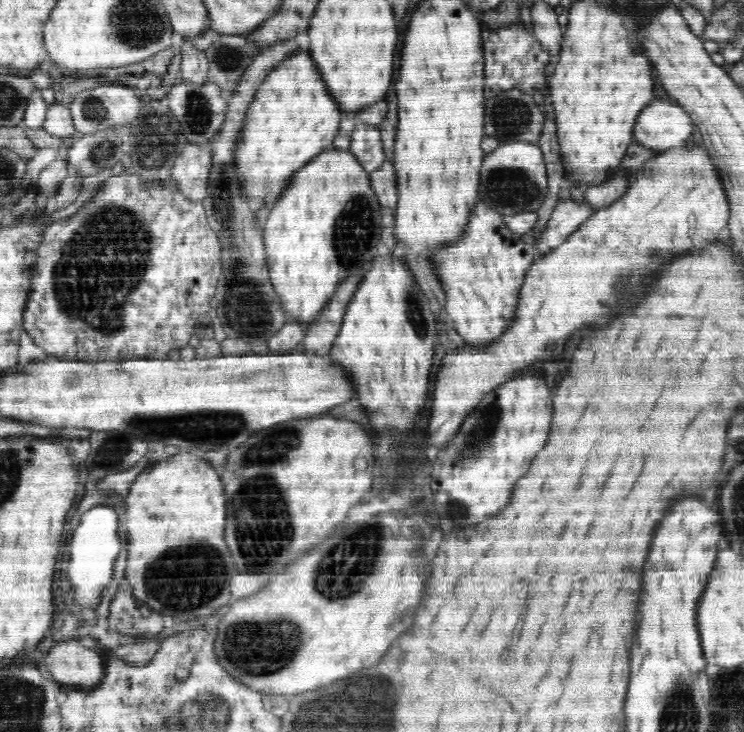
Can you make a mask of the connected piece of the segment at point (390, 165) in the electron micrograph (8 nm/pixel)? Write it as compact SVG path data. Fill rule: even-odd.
M388 160L384 164L369 173L370 187L376 195L382 207L394 209L398 202L398 189L396 182L396 170L393 162Z

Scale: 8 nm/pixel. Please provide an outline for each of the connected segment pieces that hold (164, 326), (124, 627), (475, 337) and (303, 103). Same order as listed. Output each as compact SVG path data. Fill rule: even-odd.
M130 171L110 176L94 190L94 196L79 210L64 219L48 225L42 242L35 251L35 262L30 270L31 293L26 298L23 328L35 345L49 358L81 360L82 362L120 362L124 358L166 358L168 352L188 346L190 338L199 334L197 318L210 310L210 300L215 295L221 275L221 251L217 234L210 228L201 202L192 202L178 190L173 177L164 181L145 181Z
M125 582L115 592L107 618L112 631L124 635L126 641L135 637L150 639L164 630L162 615L141 604Z
M478 200L474 214L470 214L470 226L465 226L462 242L450 246L450 250L438 249L438 278L446 287L443 308L454 322L454 328L468 346L478 349L500 340L516 317L527 270L539 254L533 245L524 245L522 237L510 230L503 213L496 212Z
M309 50L292 53L282 66L268 74L248 106L234 156L242 196L258 202L276 202L297 170L333 148L342 113L334 98L330 98Z

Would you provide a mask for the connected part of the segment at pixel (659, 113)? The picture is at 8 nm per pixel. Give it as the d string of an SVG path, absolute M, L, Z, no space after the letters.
M653 99L634 124L632 142L656 153L685 146L694 134L694 124L688 113L671 101Z

